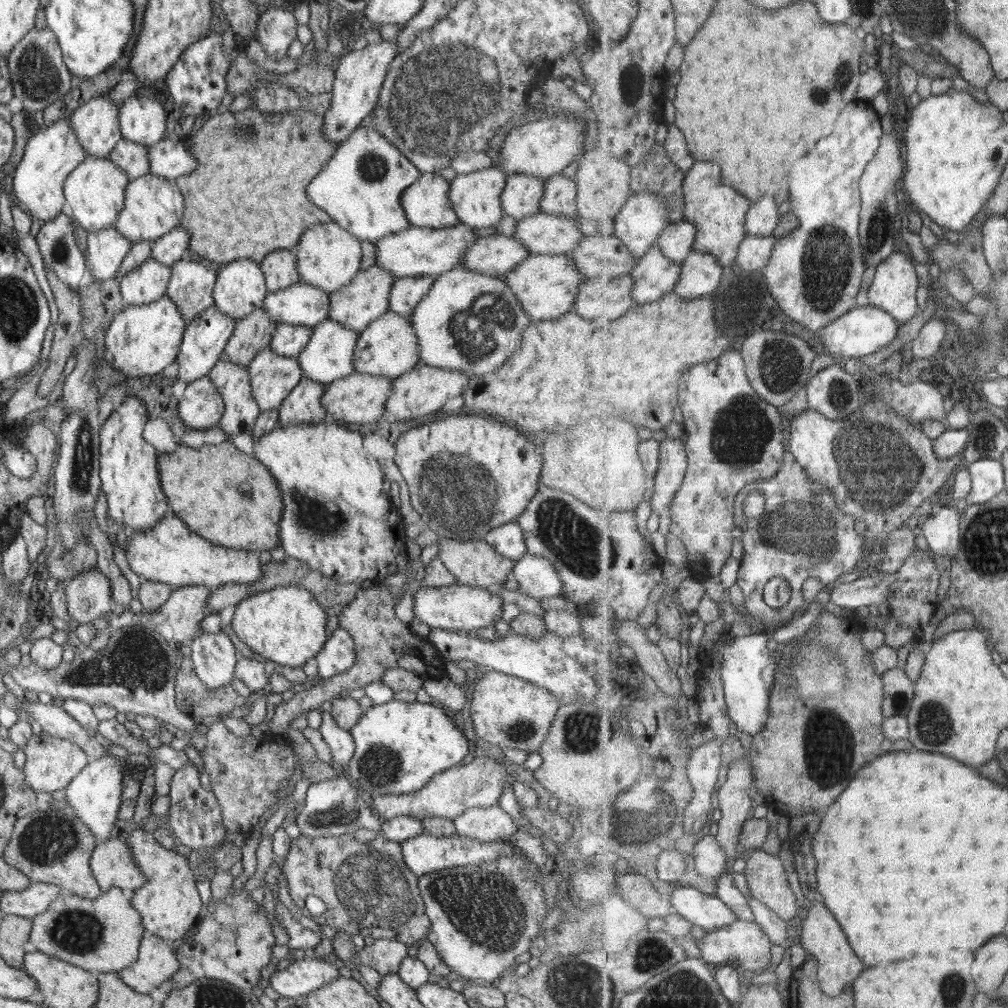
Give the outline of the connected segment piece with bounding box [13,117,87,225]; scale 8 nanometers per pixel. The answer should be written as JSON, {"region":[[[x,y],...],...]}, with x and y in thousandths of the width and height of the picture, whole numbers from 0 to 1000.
{"region":[[[63,116],[53,122],[28,139],[22,159],[13,170],[13,189],[16,198],[20,200],[20,205],[26,206],[26,210],[41,223],[54,218],[62,211],[64,201],[63,180],[86,155],[69,128],[68,117]]]}

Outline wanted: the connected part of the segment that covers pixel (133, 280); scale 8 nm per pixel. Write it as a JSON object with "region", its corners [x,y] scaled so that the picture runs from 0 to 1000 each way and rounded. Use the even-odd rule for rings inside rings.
{"region":[[[150,254],[139,264],[125,270],[118,279],[125,303],[143,304],[165,293],[171,272],[170,264],[155,260]]]}

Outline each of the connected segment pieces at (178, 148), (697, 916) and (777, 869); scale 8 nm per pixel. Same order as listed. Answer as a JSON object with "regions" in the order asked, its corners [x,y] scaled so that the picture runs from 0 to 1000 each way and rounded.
{"regions":[[[[163,139],[149,145],[148,149],[148,172],[153,173],[153,175],[174,179],[190,172],[196,164],[192,153],[181,141]]],[[[673,877],[666,891],[675,907],[702,925],[727,918],[734,912],[734,907],[730,907],[730,903],[720,893],[690,880]]],[[[748,843],[740,849],[739,869],[746,888],[766,901],[780,914],[794,907],[792,889],[786,881],[782,863],[773,848]]]]}

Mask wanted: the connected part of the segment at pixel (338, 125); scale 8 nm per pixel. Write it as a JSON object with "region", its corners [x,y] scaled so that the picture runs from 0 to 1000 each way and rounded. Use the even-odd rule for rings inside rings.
{"region":[[[378,40],[357,50],[349,50],[335,58],[332,81],[328,90],[328,103],[322,114],[318,133],[331,144],[341,142],[360,120],[363,120],[376,103],[376,94],[386,67],[395,51],[395,40]]]}

